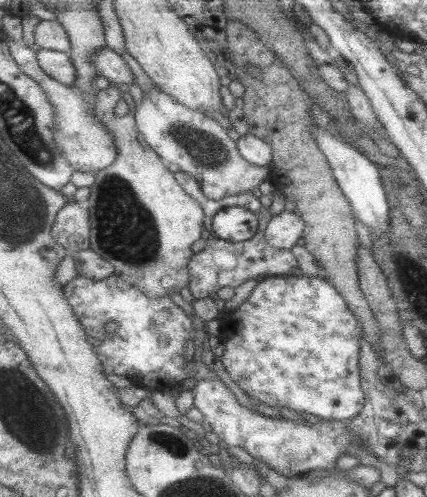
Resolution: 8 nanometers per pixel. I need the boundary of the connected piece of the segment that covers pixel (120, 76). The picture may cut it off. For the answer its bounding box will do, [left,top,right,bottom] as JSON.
[91,45,137,87]

